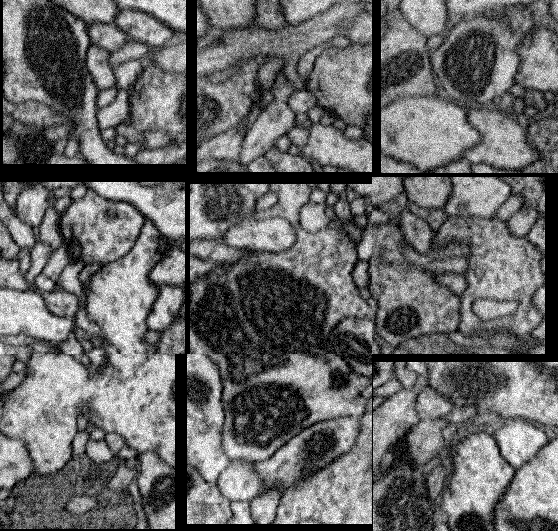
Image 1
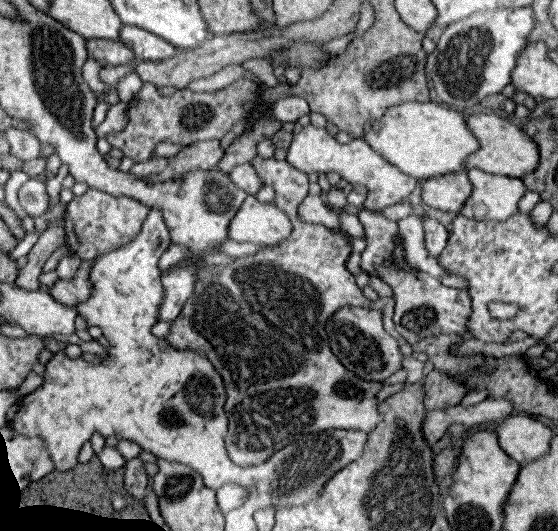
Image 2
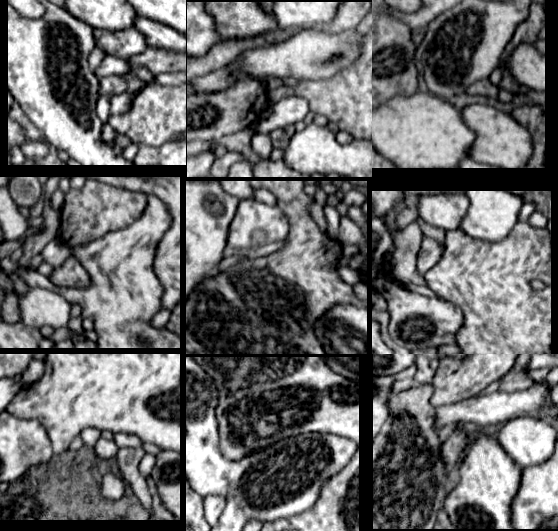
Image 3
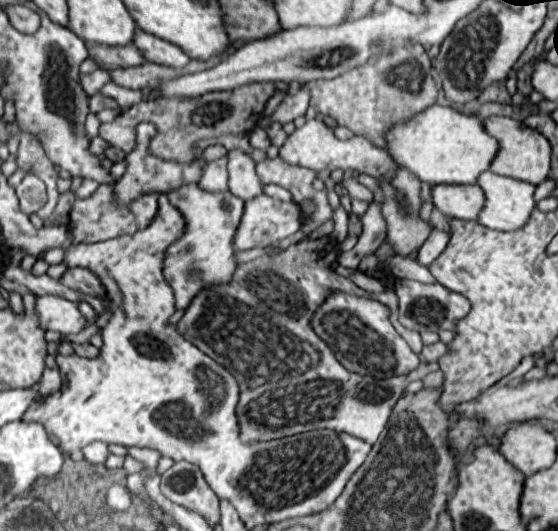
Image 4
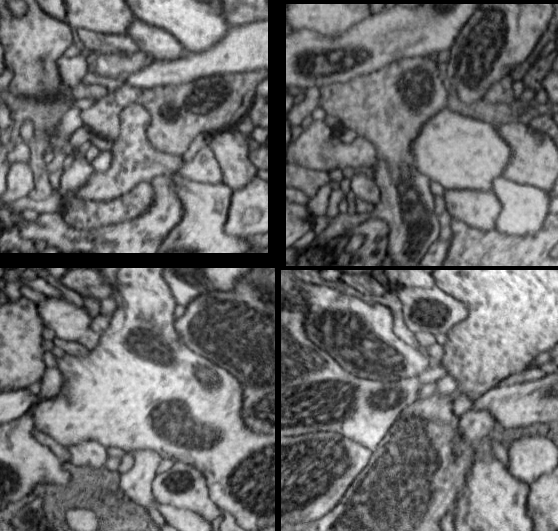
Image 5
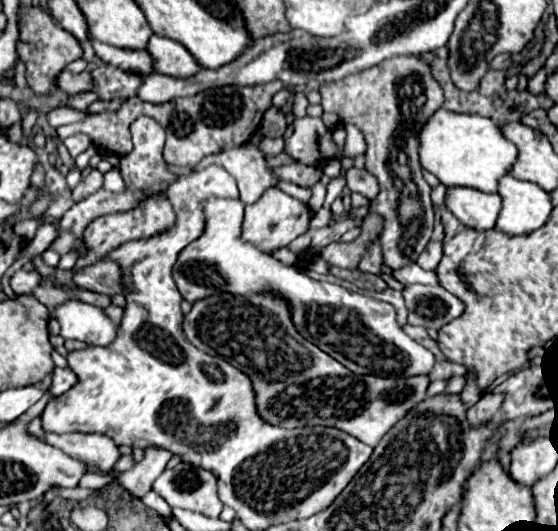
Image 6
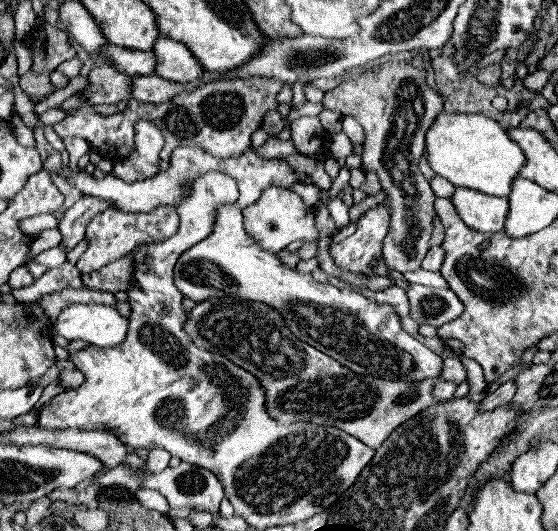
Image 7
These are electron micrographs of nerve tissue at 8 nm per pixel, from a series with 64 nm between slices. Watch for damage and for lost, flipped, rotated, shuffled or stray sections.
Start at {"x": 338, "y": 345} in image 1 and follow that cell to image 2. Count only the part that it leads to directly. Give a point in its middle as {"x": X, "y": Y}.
{"x": 359, "y": 341}

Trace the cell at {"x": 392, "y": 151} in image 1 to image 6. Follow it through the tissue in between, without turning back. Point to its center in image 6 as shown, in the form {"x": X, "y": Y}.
{"x": 463, "y": 150}

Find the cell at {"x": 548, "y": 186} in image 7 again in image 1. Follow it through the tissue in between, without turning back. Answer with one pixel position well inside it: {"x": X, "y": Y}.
{"x": 505, "y": 144}

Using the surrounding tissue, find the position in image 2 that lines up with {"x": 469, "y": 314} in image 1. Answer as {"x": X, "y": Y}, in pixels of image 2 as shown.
{"x": 482, "y": 315}

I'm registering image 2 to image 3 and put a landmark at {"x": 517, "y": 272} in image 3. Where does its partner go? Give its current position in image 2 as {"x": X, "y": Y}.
{"x": 524, "y": 259}

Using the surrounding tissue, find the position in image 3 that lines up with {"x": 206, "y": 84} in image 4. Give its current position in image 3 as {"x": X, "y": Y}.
{"x": 206, "y": 86}

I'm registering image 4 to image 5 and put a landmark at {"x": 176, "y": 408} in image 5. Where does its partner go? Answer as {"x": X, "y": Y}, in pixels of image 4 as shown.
{"x": 181, "y": 406}

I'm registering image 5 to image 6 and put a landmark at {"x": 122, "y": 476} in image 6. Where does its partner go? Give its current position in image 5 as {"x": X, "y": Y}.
{"x": 117, "y": 478}

